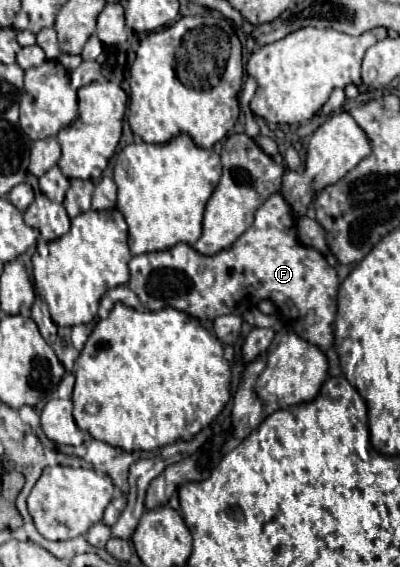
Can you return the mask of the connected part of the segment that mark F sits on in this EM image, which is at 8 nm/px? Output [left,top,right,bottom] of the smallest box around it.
[128,194,338,352]

